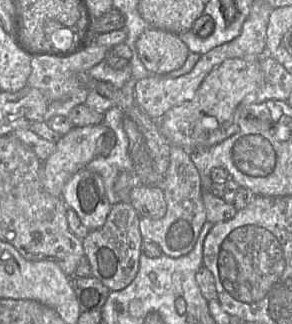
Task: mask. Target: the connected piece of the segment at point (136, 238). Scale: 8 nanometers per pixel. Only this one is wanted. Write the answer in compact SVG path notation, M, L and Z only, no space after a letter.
M120 201L112 205L105 224L83 239L84 255L90 263L92 276L110 291L125 289L137 276L143 242L139 222L140 216L130 202Z

